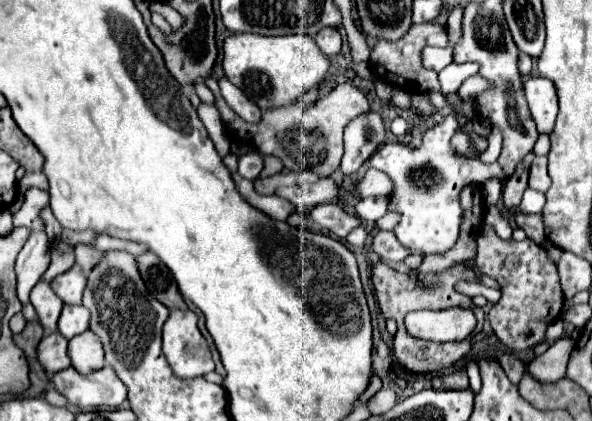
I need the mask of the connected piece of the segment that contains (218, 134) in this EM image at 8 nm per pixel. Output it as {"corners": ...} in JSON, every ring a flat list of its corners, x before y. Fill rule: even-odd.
{"corners":[[202,104,202,106,198,108,198,116,200,116,200,120,204,122,204,126,206,126,206,130,208,130,210,138,212,138,216,150,218,150,218,154,224,158,224,156,230,152,230,140,228,140,228,136,226,136,226,130,224,130,224,124,222,124,222,120,220,120,218,110,212,108,212,106]]}

